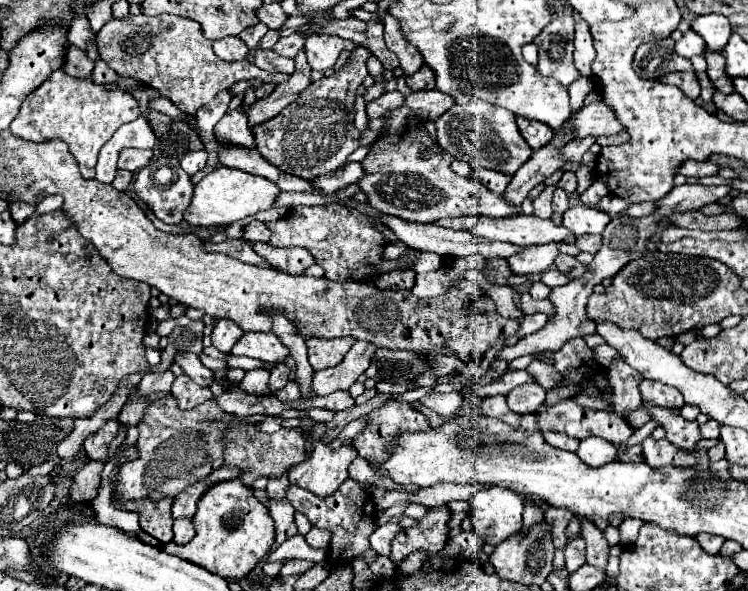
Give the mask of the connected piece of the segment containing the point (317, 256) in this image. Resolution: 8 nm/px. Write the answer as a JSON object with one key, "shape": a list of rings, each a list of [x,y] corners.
{"shape":[[[342,204],[328,206],[296,206],[286,216],[274,222],[266,222],[272,238],[270,246],[278,248],[294,248],[302,246],[310,250],[316,264],[324,268],[324,276],[334,282],[346,280],[366,280],[370,276],[380,276],[384,272],[394,270],[396,260],[384,262],[382,252],[386,248],[384,236],[370,224],[368,216],[354,208],[344,208]]]}

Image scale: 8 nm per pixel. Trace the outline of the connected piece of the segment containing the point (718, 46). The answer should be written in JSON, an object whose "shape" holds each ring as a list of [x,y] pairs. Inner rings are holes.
{"shape":[[[706,14],[706,16],[698,16],[692,22],[692,30],[698,32],[706,46],[710,50],[724,50],[724,46],[728,44],[728,38],[732,34],[730,30],[730,22],[726,20],[726,16],[722,14]]]}

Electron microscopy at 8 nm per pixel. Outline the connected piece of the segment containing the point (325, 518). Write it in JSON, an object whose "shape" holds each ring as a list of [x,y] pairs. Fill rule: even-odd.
{"shape":[[[346,480],[346,484],[342,484],[342,488],[338,492],[334,492],[334,496],[328,496],[326,500],[318,498],[318,496],[310,496],[310,492],[302,490],[302,488],[288,488],[286,490],[286,500],[294,506],[296,512],[304,514],[312,526],[322,528],[322,530],[330,530],[332,542],[330,542],[330,558],[336,562],[348,562],[356,556],[364,556],[366,562],[372,562],[376,558],[376,552],[370,548],[370,534],[374,532],[374,504],[372,504],[372,494],[358,482],[354,480]]]}

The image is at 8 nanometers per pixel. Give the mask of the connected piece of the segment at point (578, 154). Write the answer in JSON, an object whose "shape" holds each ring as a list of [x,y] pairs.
{"shape":[[[576,138],[576,140],[572,140],[570,144],[566,144],[564,148],[562,148],[562,154],[566,156],[566,160],[570,160],[570,162],[582,162],[582,154],[592,146],[596,142],[596,138]]]}

